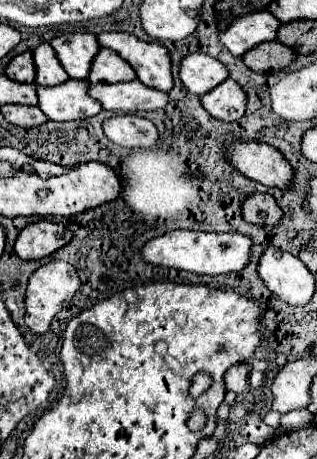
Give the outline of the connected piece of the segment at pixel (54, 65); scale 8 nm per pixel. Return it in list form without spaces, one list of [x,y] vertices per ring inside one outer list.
[[[41,43],[33,51],[35,67],[37,67],[37,85],[41,87],[53,87],[67,81],[67,71],[59,65],[59,59],[55,57],[55,49],[51,49],[49,43]]]

